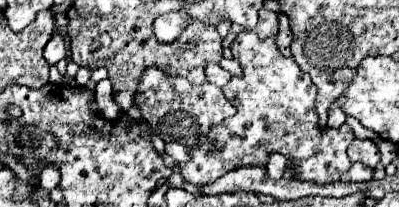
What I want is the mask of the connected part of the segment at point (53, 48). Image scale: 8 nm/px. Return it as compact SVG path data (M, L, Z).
M53 34L53 38L49 40L49 44L45 46L45 60L49 64L57 64L59 60L63 60L67 56L67 50L65 50L65 44L63 44L63 38L59 34Z

